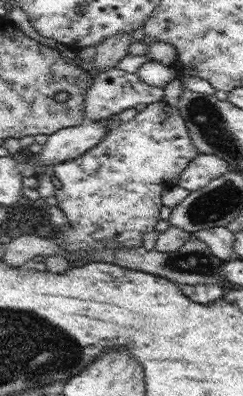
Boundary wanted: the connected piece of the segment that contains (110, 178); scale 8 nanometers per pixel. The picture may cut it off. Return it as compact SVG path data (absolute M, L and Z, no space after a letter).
M163 101L149 103L141 113L135 115L133 121L119 121L117 115L107 119L99 119L99 123L107 123L107 137L85 151L81 157L69 163L57 163L51 167L51 173L61 181L59 191L55 191L55 199L59 201L59 209L67 219L67 225L73 229L69 239L57 237L57 245L61 247L61 255L91 251L91 249L117 249L117 247L141 247L143 235L151 233L159 223L161 191L179 183L181 171L199 155L197 147L191 143L187 125L177 107L169 107Z

